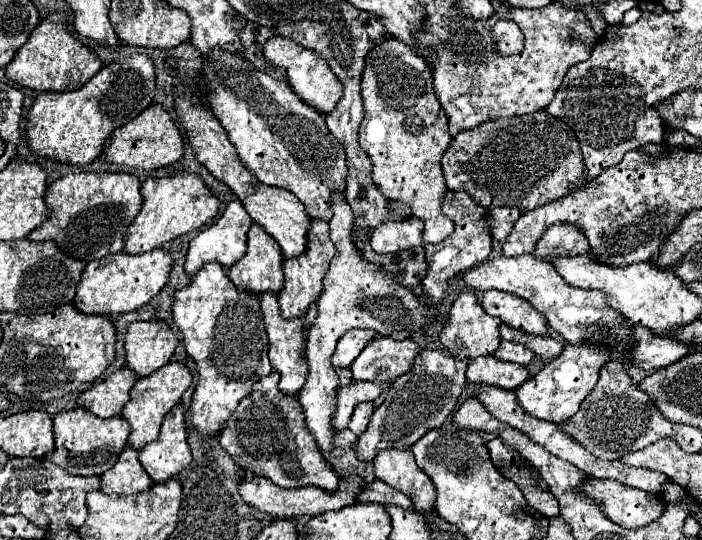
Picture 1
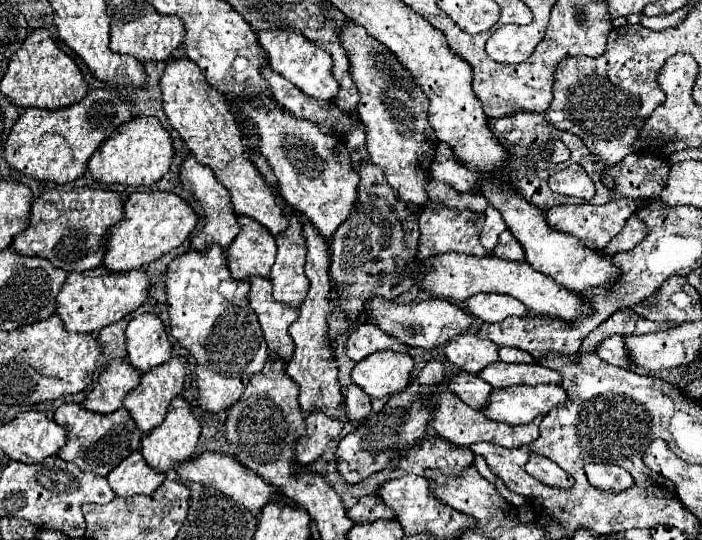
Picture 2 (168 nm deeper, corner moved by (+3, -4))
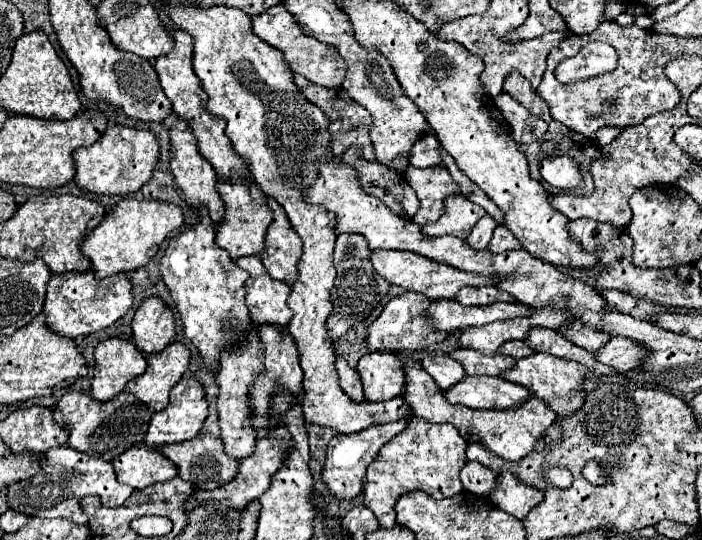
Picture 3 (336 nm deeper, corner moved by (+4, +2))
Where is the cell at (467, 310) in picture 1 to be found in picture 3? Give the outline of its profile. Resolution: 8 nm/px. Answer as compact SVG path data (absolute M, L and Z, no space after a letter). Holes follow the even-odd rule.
M456 348L452 352L452 358L458 360L466 374L472 374L472 376L498 376L500 372L508 370L514 360L510 356L504 356L504 354L480 354L472 348Z

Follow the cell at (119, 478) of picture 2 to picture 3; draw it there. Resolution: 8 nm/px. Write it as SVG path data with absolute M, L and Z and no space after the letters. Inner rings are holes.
M144 442L120 454L112 466L118 482L128 484L136 490L142 490L156 482L172 480L178 474L176 466L168 458L164 458L158 450L148 450Z

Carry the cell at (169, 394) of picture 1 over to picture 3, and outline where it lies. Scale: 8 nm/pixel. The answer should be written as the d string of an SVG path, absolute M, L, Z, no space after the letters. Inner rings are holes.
M180 342L168 344L158 354L148 354L146 372L138 378L132 378L126 390L142 400L152 412L164 410L168 406L170 390L188 370L188 358L190 350Z

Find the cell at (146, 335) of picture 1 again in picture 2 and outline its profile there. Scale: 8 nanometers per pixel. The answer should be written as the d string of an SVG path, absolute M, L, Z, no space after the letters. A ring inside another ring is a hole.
M141 314L133 318L125 330L127 360L141 372L149 372L171 358L171 342L165 326L155 314Z

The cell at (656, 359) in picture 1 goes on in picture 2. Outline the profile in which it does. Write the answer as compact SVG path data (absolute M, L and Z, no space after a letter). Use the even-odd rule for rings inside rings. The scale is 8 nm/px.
M609 336L603 342L599 342L599 346L595 348L595 354L613 364L613 366L623 366L623 368L631 368L635 370L635 364L629 364L629 358L625 356L625 342L623 336Z

